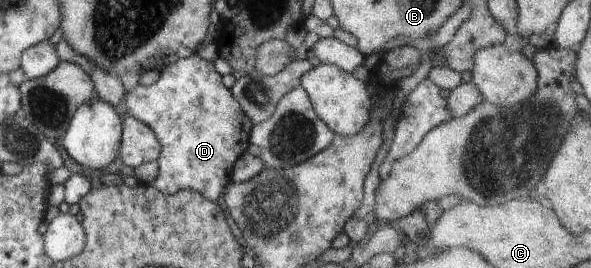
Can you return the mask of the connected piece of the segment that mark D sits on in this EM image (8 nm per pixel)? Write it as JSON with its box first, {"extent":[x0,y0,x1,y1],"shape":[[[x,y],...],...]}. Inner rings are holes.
{"extent":[120,54,254,203],"shape":[[[197,54],[173,62],[169,60],[163,64],[158,81],[148,87],[134,85],[126,93],[120,110],[122,114],[131,115],[150,127],[162,145],[157,161],[158,177],[153,183],[156,189],[168,195],[174,195],[183,189],[194,190],[214,203],[217,203],[220,194],[231,181],[234,163],[248,149],[250,131],[254,127],[248,115],[244,115],[242,107],[238,105],[230,89],[222,82],[222,75],[214,69],[213,62],[206,61]]]}

